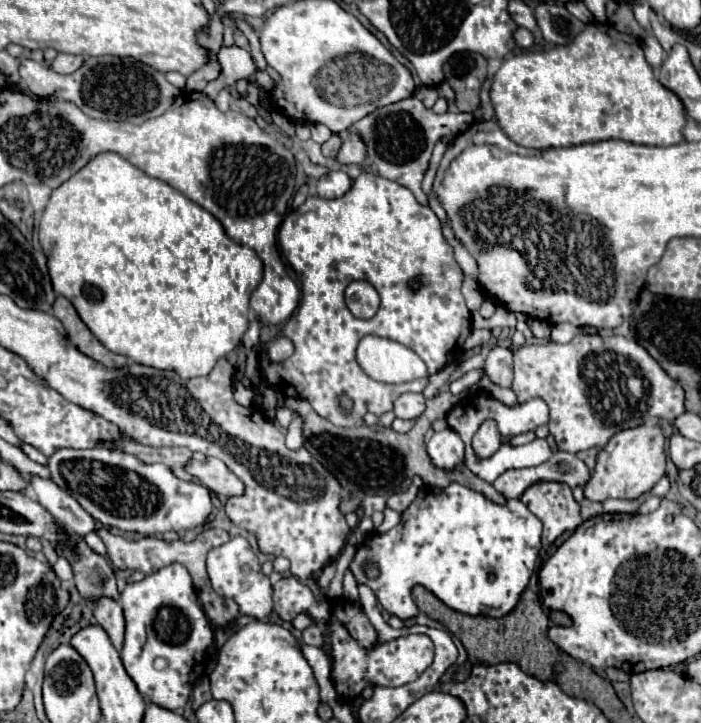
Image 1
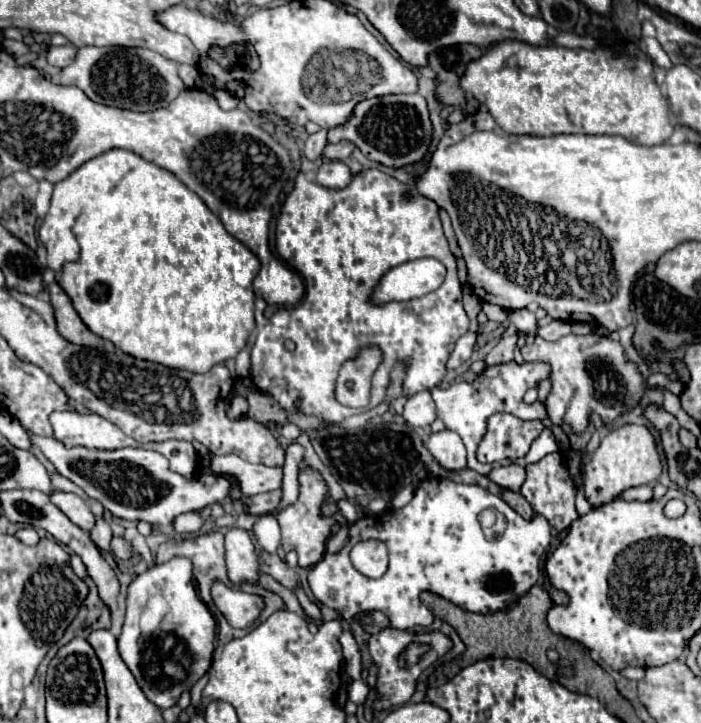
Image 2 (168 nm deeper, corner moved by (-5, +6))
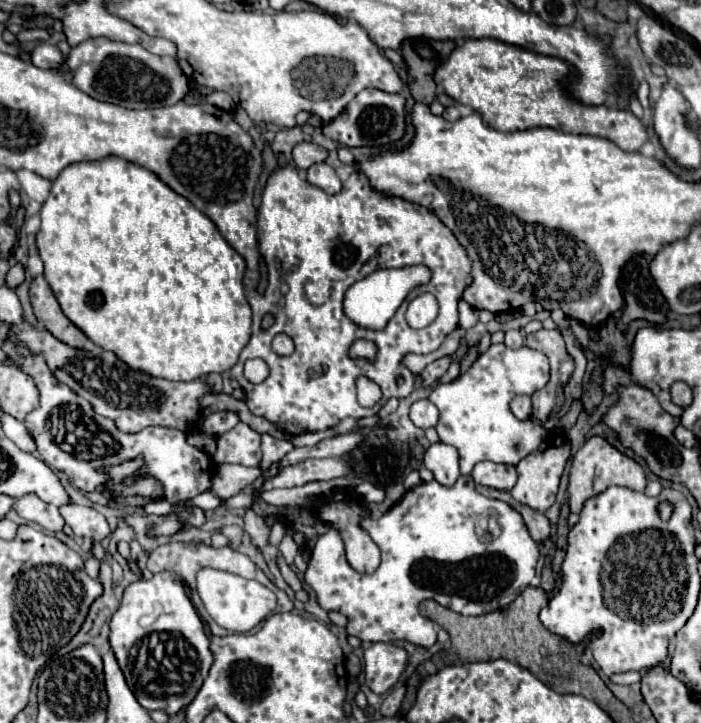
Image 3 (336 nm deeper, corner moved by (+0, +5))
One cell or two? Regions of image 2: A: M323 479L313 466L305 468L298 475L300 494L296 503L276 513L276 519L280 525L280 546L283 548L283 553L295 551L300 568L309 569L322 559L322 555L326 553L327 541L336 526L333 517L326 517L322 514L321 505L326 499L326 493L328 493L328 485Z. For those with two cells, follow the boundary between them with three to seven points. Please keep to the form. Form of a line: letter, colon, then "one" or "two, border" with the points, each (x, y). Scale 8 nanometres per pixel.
A: one

